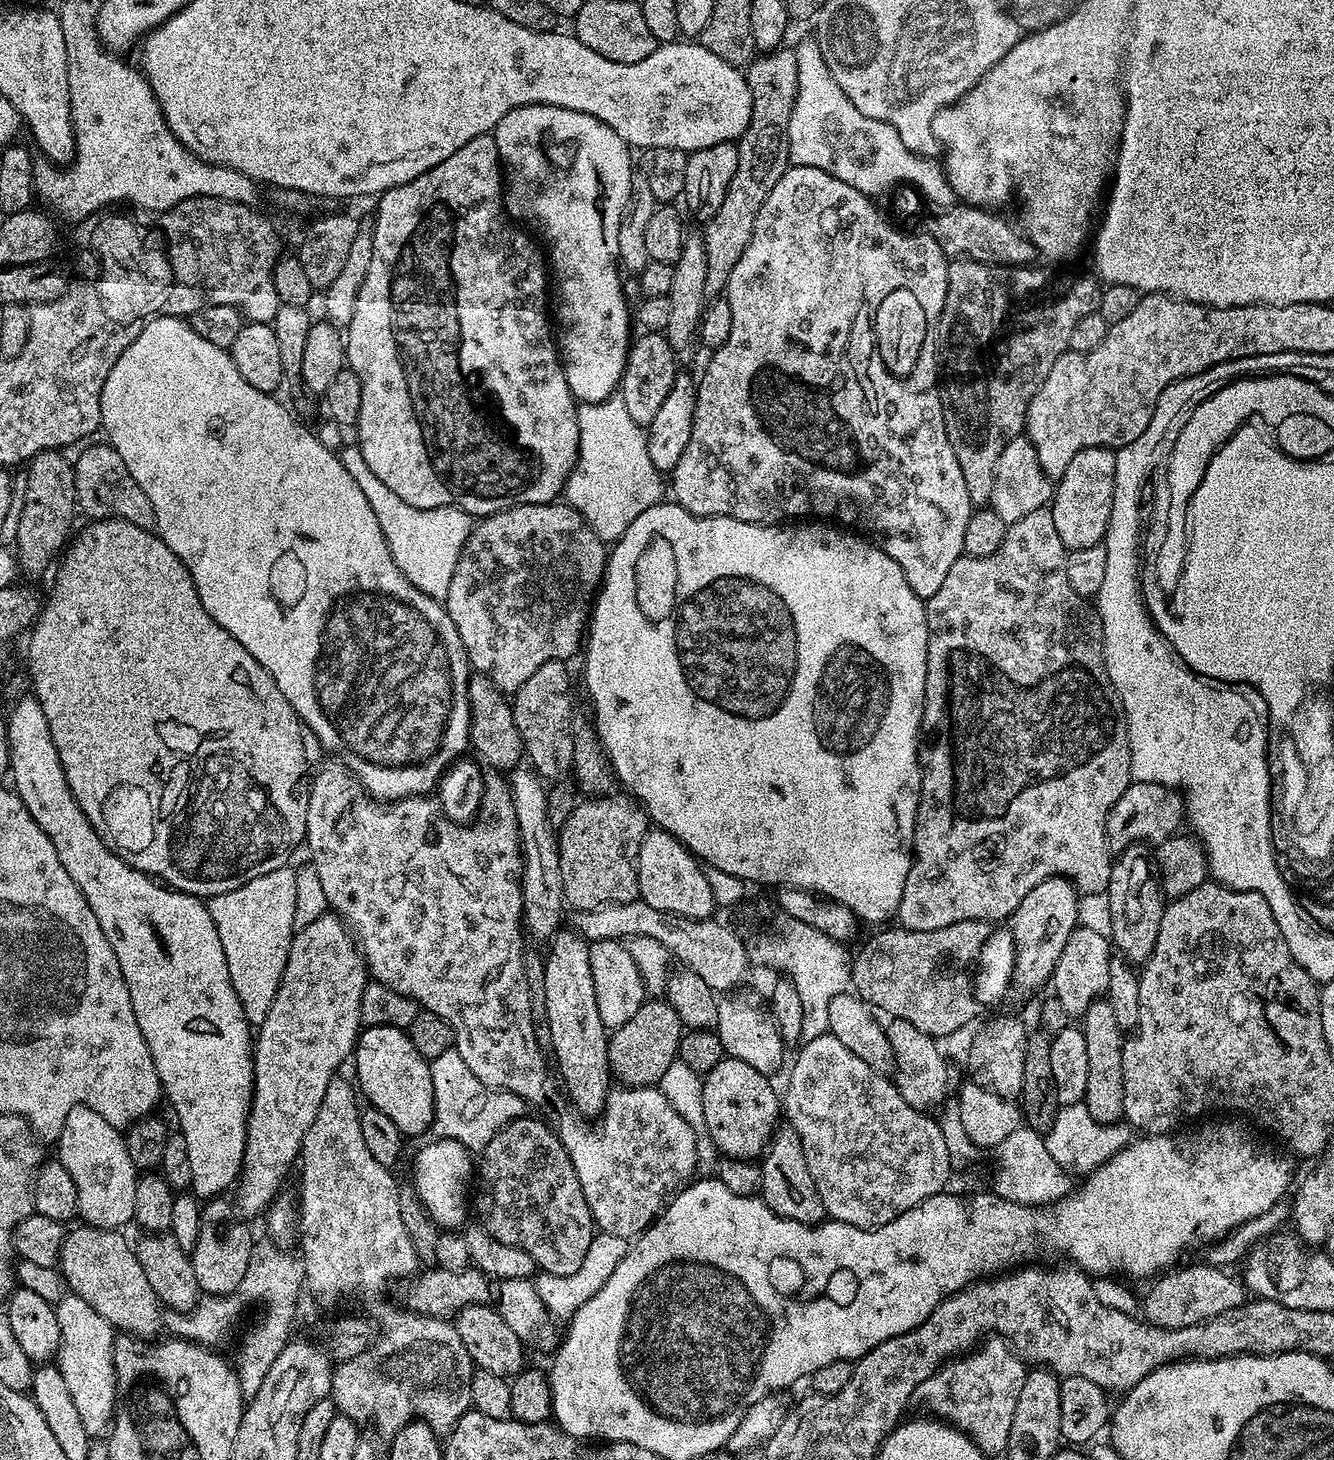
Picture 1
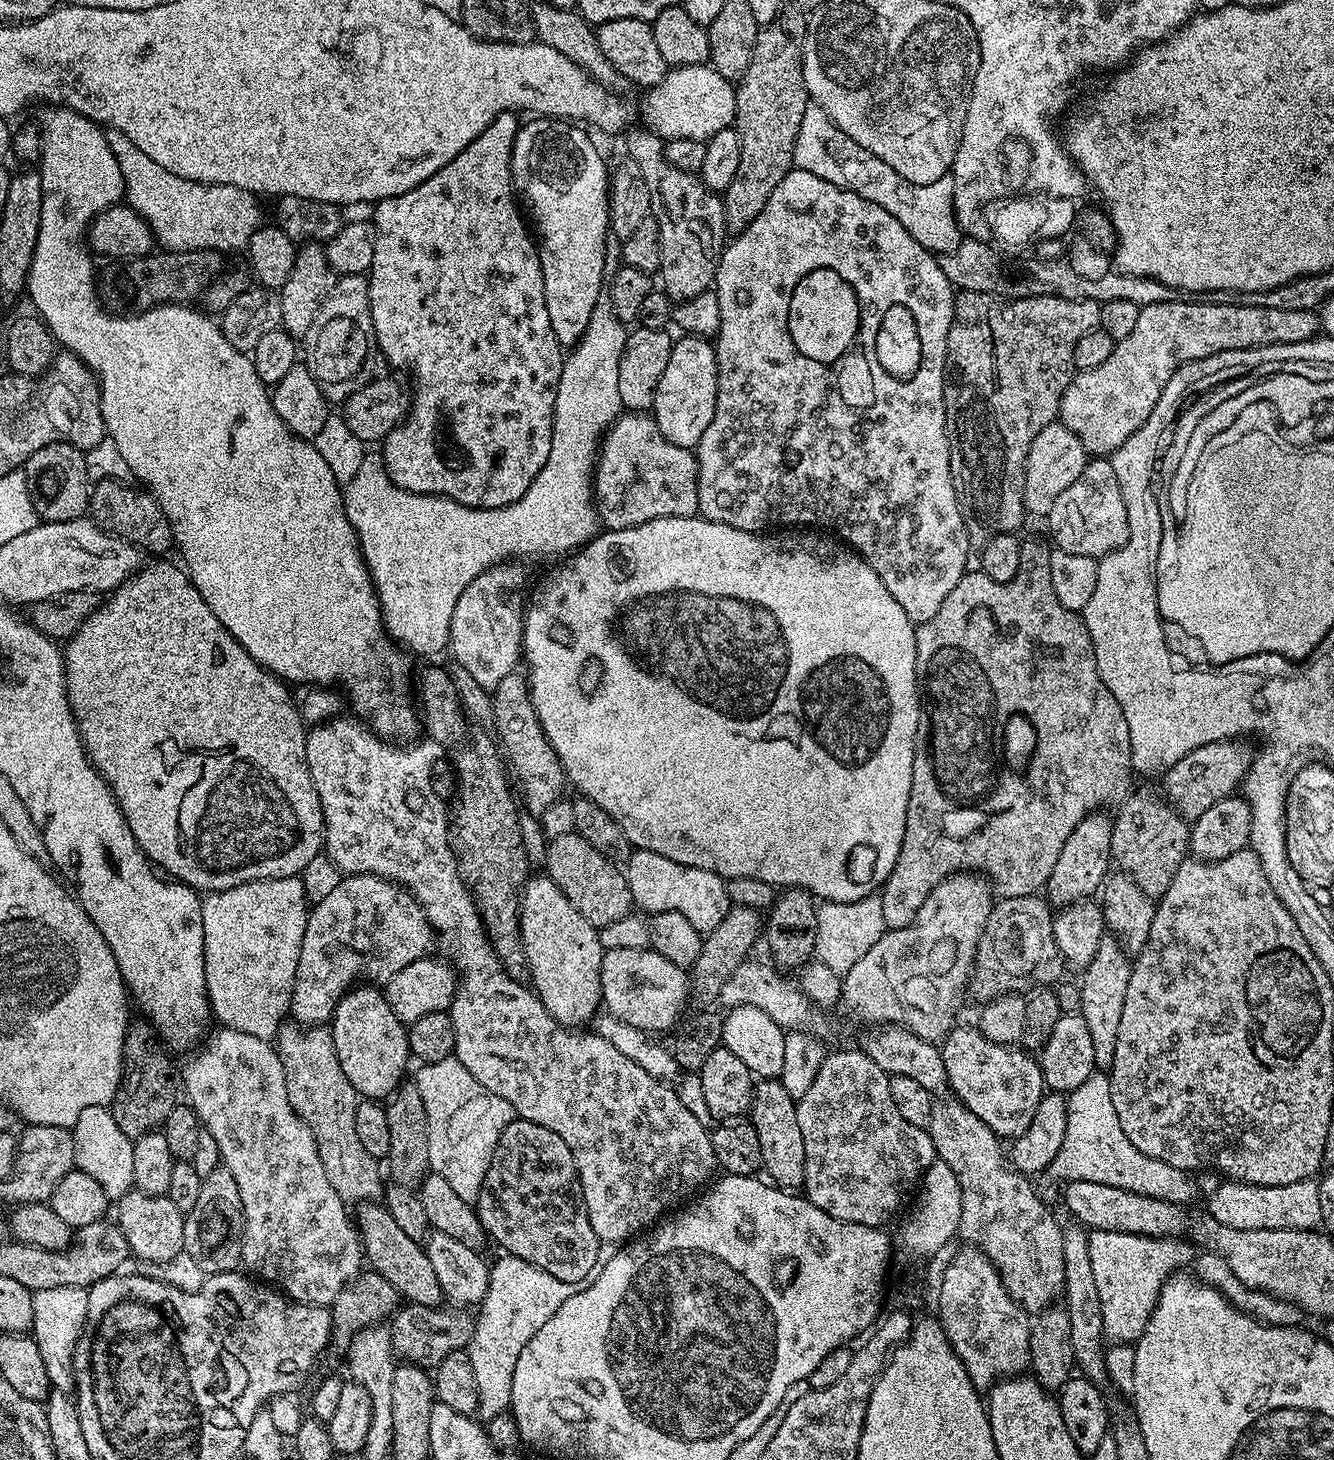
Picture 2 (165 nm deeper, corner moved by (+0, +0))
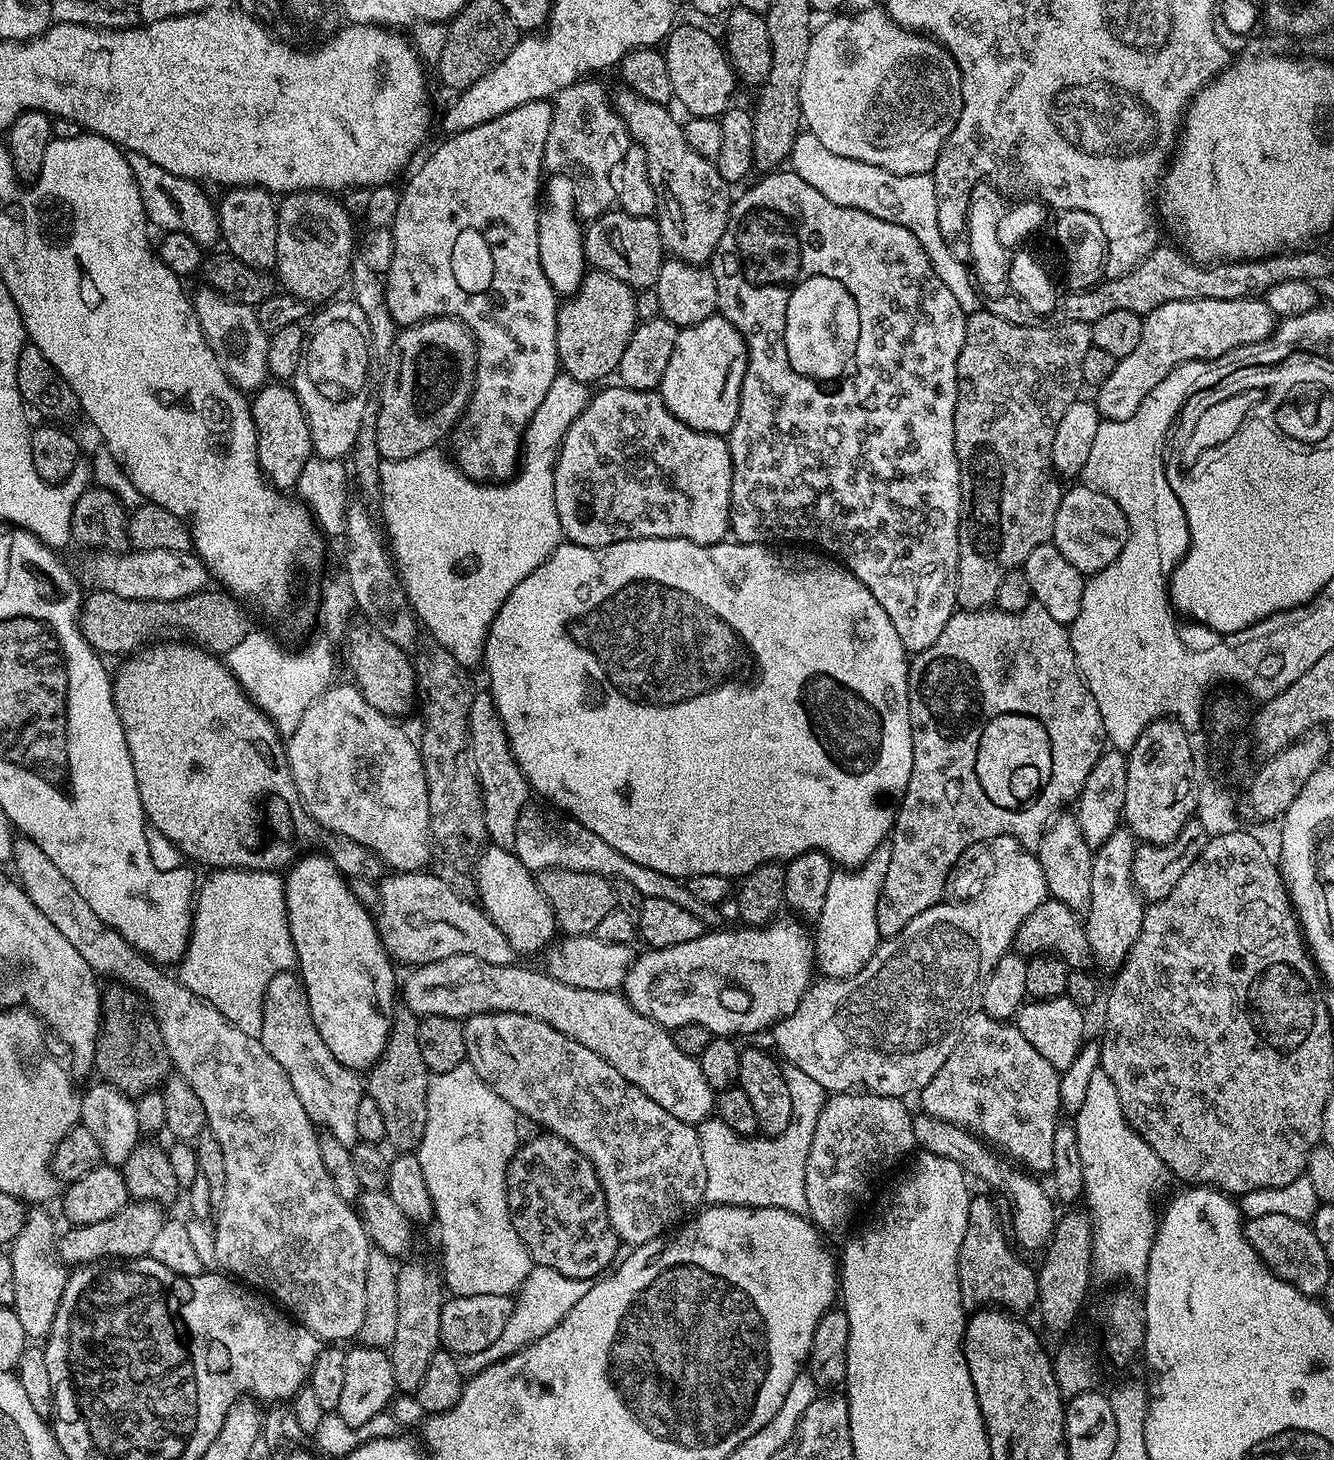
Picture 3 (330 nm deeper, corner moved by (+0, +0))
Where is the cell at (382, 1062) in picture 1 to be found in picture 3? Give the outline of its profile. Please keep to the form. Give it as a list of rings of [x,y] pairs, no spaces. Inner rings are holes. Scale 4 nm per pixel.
[[[305,854],[299,857],[287,869],[286,879],[284,880],[285,902],[288,910],[290,934],[293,935],[293,944],[296,947],[298,975],[304,982],[306,998],[310,1002],[310,1014],[314,1018],[314,1026],[318,1026],[318,1034],[322,1034],[322,1042],[326,1042],[326,1046],[330,1049],[330,1054],[334,1054],[334,1058],[338,1058],[338,1062],[342,1062],[342,1066],[357,1070],[367,1070],[376,1063],[376,1059],[383,1054],[384,1048],[388,1044],[388,1035],[390,1034],[390,1026],[392,1025],[392,1017],[394,1015],[392,1003],[395,1000],[397,1003],[398,1000],[398,976],[396,980],[396,972],[392,969],[394,960],[393,957],[389,956],[388,951],[384,948],[384,944],[380,941],[380,932],[376,929],[373,913],[365,908],[364,904],[352,893],[351,883],[334,866],[332,857],[327,854],[321,854],[321,856],[312,855]]]

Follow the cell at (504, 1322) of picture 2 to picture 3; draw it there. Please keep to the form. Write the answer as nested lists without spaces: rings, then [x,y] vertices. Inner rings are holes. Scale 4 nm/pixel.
[[[534,1266],[515,1293],[510,1322],[506,1322],[502,1335],[493,1344],[486,1346],[486,1350],[478,1350],[478,1354],[459,1357],[460,1371],[465,1377],[474,1377],[482,1370],[486,1370],[486,1366],[499,1364],[507,1356],[521,1352],[526,1346],[542,1338],[542,1334],[550,1334],[550,1330],[554,1330],[554,1326],[558,1326],[558,1322],[562,1322],[562,1318],[566,1318],[566,1314],[574,1310],[575,1304],[586,1295],[586,1290],[590,1290],[592,1286],[593,1281],[591,1280],[566,1278],[566,1274],[558,1274],[558,1270]]]

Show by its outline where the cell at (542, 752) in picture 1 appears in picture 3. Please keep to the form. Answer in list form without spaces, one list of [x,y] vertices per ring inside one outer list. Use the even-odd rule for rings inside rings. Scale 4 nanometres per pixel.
[[[477,691],[470,703],[469,718],[466,727],[466,748],[481,786],[484,799],[485,830],[487,839],[495,847],[514,849],[514,838],[518,838],[518,818],[522,810],[529,807],[530,789],[528,780],[522,774],[518,762],[510,748],[508,734],[491,691]]]

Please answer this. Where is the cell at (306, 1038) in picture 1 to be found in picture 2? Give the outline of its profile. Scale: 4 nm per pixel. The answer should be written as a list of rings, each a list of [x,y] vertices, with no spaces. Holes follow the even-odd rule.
[[[370,872],[345,875],[326,898],[311,905],[294,975],[291,1019],[305,1026],[327,1025],[345,992],[361,982],[387,984],[402,966],[425,959],[431,944],[432,927],[411,892]]]

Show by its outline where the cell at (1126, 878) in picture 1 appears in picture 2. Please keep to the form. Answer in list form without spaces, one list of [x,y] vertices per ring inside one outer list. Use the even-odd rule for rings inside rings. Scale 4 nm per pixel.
[[[1133,791],[1115,809],[1110,834],[1110,850],[1115,867],[1127,874],[1147,896],[1159,898],[1170,890],[1178,866],[1189,855],[1189,821],[1185,820],[1159,791]]]

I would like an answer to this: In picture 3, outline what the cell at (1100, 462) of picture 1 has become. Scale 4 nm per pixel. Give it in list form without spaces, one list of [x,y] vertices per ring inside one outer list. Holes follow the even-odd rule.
[[[1083,482],[1077,484],[1077,488],[1072,488],[1069,492],[1067,489],[1060,497],[1051,543],[1055,544],[1062,558],[1070,562],[1070,566],[1085,574],[1091,574],[1110,566],[1118,558],[1118,554],[1122,554],[1130,529],[1128,519],[1118,502],[1114,502],[1114,498]]]

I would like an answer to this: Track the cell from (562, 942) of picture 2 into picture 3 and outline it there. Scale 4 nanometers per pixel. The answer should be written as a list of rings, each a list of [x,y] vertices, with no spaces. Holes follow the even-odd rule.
[[[488,846],[479,856],[480,861],[477,864],[475,861],[474,864],[474,884],[476,880],[480,907],[492,919],[494,926],[498,926],[502,934],[506,934],[506,942],[510,942],[517,954],[543,953],[548,945],[557,939],[558,929],[554,910],[542,894],[537,877],[529,868],[522,866],[515,851],[507,848]]]

